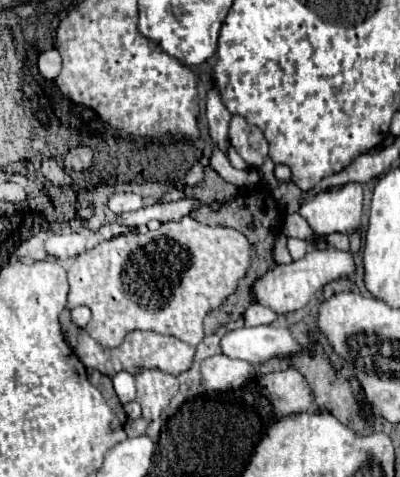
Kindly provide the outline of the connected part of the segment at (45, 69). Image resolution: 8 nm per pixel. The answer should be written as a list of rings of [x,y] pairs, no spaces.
[[[56,49],[44,51],[38,57],[38,71],[46,81],[54,81],[60,73],[60,67],[62,67],[62,59],[60,59],[60,53]]]

